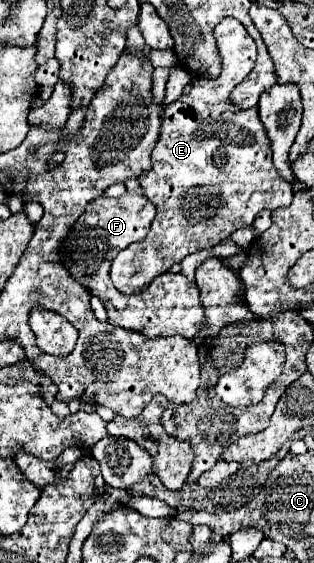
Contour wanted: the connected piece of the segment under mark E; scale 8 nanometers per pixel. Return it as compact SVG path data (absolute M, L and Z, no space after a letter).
M231 17L223 19L215 27L215 39L223 57L221 75L213 81L193 81L189 95L183 95L165 107L161 135L153 149L153 169L139 179L145 197L157 207L157 215L149 235L143 241L123 249L111 263L111 281L125 295L143 291L157 275L167 273L173 263L181 263L189 253L211 249L227 239L233 231L251 225L261 209L289 207L293 199L293 189L289 189L289 183L281 179L279 171L273 167L269 137L265 135L257 107L239 109L231 103L233 87L237 87L251 73L257 59L255 41L247 35L245 27Z

